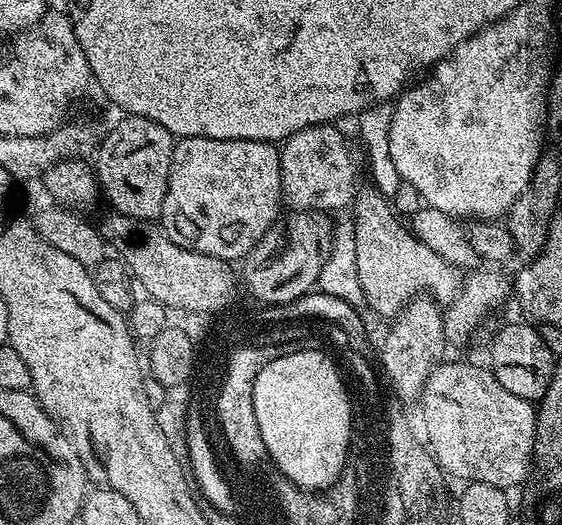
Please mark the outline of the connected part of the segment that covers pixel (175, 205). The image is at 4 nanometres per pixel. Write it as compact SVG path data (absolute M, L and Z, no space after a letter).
M180 139L174 145L173 159L169 165L169 183L159 219L161 230L183 249L226 260L244 259L257 247L258 240L268 230L274 229L282 213L280 154L274 143L259 140Z

